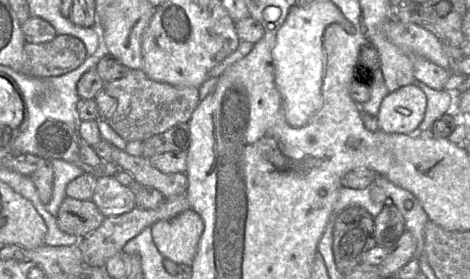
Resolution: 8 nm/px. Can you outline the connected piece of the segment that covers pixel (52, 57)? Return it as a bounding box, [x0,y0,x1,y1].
[24,35,87,78]

